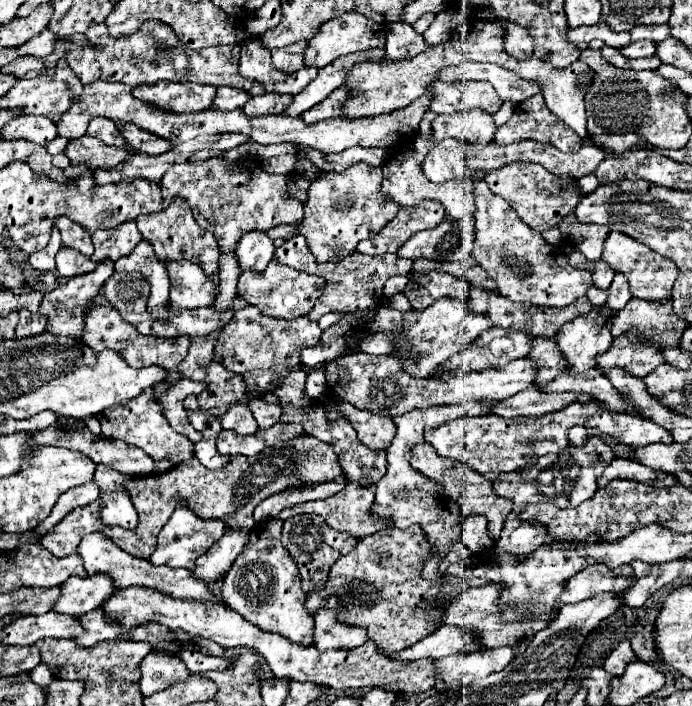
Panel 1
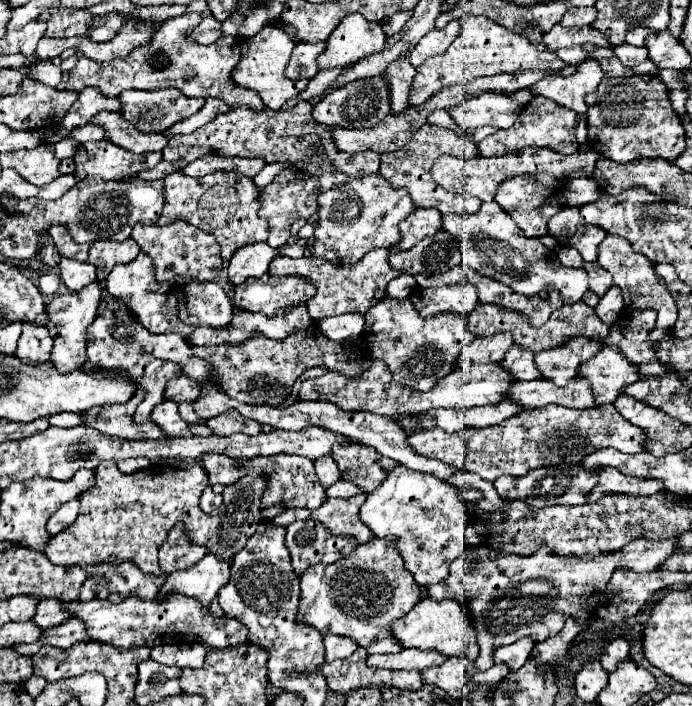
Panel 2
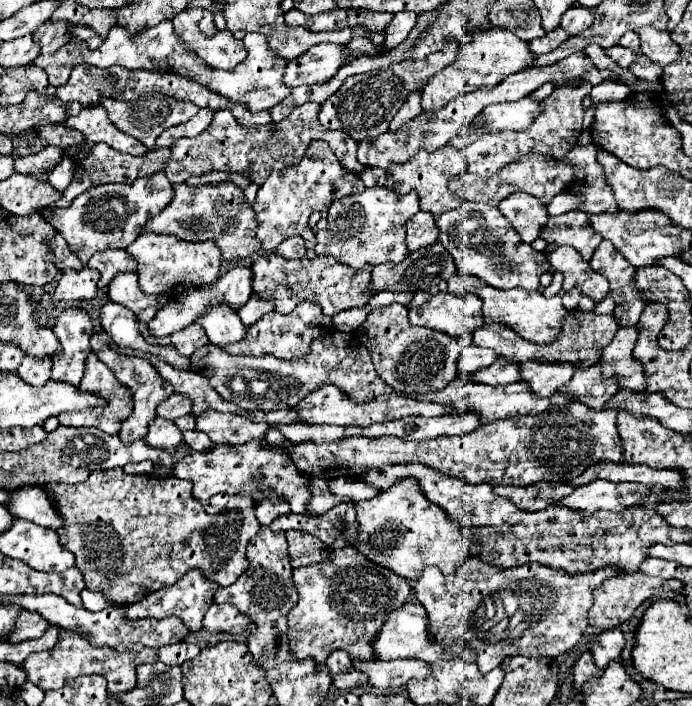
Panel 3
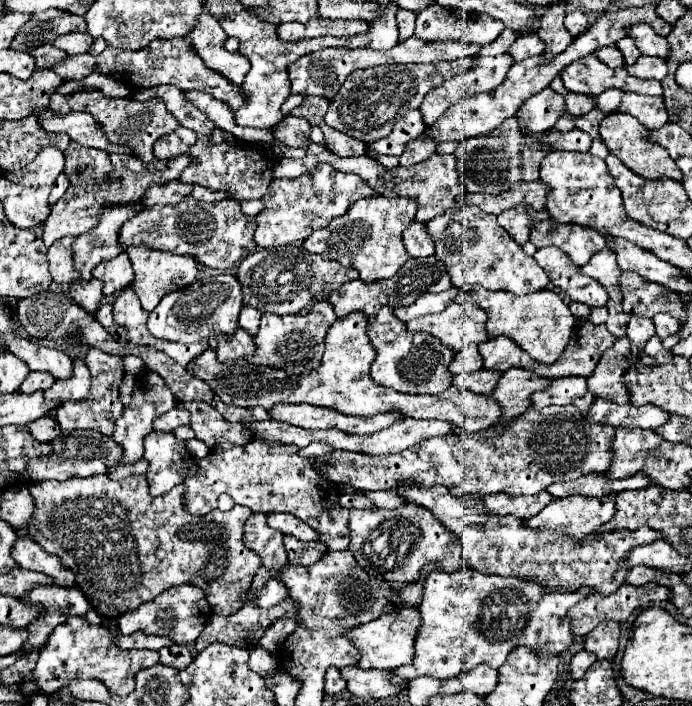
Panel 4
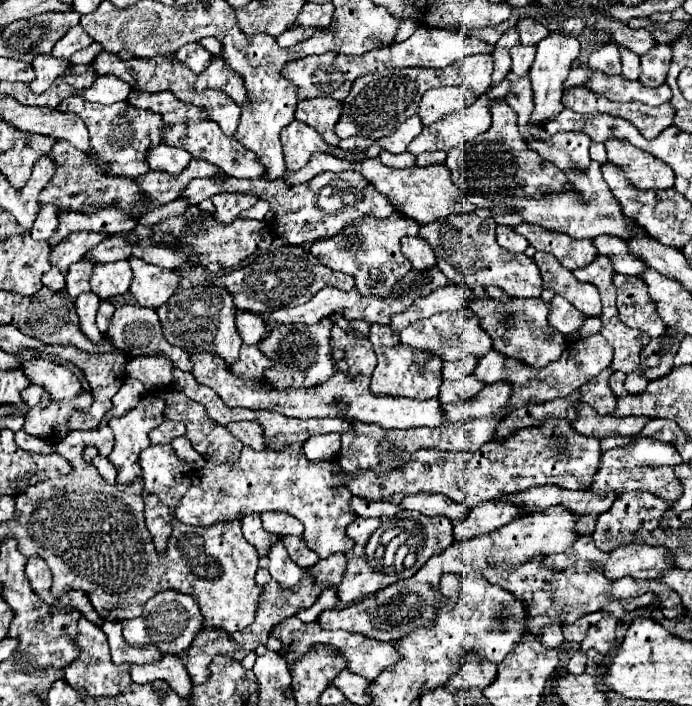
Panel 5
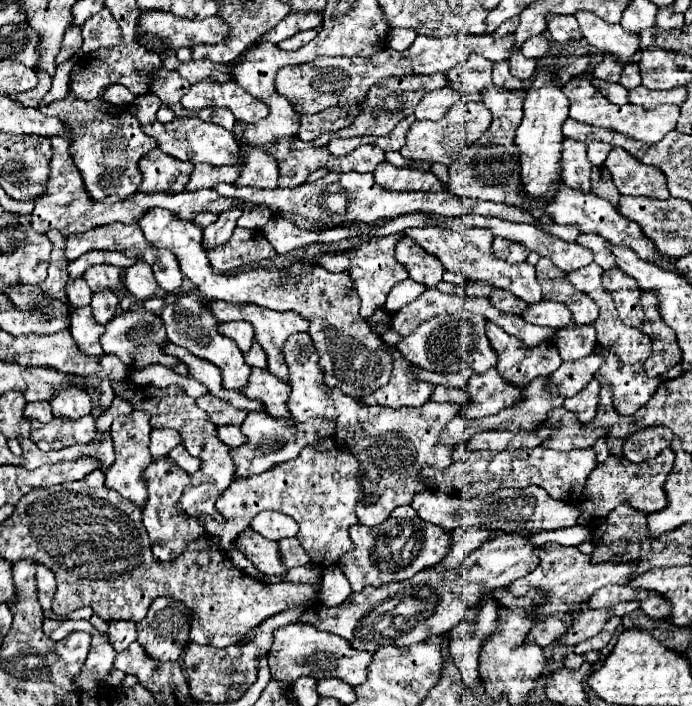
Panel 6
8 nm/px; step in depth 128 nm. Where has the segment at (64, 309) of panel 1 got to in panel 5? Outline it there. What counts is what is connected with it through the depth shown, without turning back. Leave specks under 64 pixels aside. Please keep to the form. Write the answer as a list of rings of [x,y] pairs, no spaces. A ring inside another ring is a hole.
[[[82,392],[82,396],[78,396],[76,400],[64,400],[60,404],[50,402],[48,408],[36,406],[26,414],[26,424],[22,430],[42,440],[46,440],[46,436],[64,438],[70,432],[70,426],[68,426],[70,414],[74,410],[88,412],[90,404],[92,404],[92,394]]]

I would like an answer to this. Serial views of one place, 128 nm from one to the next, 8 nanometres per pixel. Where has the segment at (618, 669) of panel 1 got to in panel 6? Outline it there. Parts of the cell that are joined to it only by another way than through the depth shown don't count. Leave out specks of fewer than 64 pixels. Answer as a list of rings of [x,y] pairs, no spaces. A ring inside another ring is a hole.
[[[618,616],[610,618],[610,620],[606,622],[606,626],[602,628],[602,632],[598,632],[596,636],[592,636],[592,638],[576,644],[576,646],[574,646],[574,652],[576,652],[576,654],[586,654],[586,652],[590,652],[590,650],[600,652],[600,650],[610,642],[610,638],[612,638],[612,634],[614,634],[614,630],[616,630],[618,624],[620,624],[620,618],[618,618]]]

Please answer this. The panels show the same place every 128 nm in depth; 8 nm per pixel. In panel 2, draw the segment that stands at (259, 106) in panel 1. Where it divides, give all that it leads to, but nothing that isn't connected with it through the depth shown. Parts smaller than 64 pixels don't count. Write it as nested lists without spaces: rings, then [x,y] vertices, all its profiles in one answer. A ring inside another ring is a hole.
[[[298,102],[292,110],[276,110],[276,112],[272,112],[270,108],[266,108],[264,112],[252,112],[250,108],[236,108],[236,110],[224,112],[188,136],[168,138],[168,146],[162,150],[162,156],[168,162],[178,162],[180,158],[186,156],[186,152],[190,148],[200,146],[200,148],[206,148],[206,154],[216,154],[216,156],[262,158],[262,160],[266,160],[266,164],[272,164],[272,162],[296,164],[300,160],[304,160],[304,156],[308,156],[308,152],[312,152],[314,144],[324,144],[324,152],[328,152],[328,156],[332,156],[332,162],[336,164],[336,168],[340,168],[348,176],[378,174],[380,156],[376,156],[376,152],[348,154],[348,152],[338,150],[330,128],[324,124],[318,124],[312,118],[310,102]]]

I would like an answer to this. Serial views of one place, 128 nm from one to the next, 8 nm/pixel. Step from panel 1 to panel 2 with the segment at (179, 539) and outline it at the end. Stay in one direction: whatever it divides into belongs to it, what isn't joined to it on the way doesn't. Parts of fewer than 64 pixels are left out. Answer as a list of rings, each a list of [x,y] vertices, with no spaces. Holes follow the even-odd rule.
[[[176,524],[176,528],[172,528],[166,544],[160,548],[160,568],[170,574],[174,570],[186,570],[190,566],[194,566],[198,560],[202,560],[206,556],[206,548],[200,548],[196,544],[192,544],[186,536],[184,536],[184,526]]]

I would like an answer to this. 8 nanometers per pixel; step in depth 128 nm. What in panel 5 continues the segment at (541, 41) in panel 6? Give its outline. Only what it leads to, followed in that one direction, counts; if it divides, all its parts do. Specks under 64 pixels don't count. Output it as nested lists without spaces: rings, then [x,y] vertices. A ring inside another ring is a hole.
[[[524,18],[516,26],[520,30],[520,40],[522,40],[524,46],[536,46],[542,38],[548,36],[548,30],[540,22],[536,22],[532,18]]]

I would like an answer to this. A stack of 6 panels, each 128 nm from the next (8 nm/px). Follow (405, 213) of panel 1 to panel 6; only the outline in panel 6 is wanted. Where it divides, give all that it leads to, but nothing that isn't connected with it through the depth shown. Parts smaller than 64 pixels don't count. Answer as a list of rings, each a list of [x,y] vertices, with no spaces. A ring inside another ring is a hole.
[[[402,236],[400,242],[396,244],[396,260],[404,264],[412,280],[428,288],[436,288],[438,282],[442,282],[442,272],[444,272],[442,264],[434,256],[428,256],[428,252],[424,252],[408,236]]]

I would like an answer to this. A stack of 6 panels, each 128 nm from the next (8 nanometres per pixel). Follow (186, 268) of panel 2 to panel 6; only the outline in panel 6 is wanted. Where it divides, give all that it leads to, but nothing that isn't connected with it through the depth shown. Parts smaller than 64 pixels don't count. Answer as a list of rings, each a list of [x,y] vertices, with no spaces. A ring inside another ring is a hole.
[[[136,262],[126,270],[126,288],[130,294],[134,294],[138,300],[146,300],[156,294],[158,284],[152,276],[152,270],[144,262]]]

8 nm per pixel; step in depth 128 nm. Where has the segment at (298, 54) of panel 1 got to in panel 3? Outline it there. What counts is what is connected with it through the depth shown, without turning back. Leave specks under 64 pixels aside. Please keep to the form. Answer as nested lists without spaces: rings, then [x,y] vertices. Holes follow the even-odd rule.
[[[318,44],[316,48],[310,48],[304,56],[288,62],[284,72],[284,84],[288,88],[296,88],[302,84],[326,84],[330,78],[336,76],[342,66],[346,66],[354,58],[356,56],[346,46]]]

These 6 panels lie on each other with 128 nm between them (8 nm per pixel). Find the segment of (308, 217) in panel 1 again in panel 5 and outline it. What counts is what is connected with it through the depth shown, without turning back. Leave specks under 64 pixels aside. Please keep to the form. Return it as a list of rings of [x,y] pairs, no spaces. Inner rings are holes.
[[[400,212],[396,216],[388,216],[388,220],[372,220],[364,218],[358,224],[352,224],[342,230],[342,234],[334,238],[324,238],[314,242],[310,252],[328,268],[340,270],[356,278],[356,290],[362,296],[390,296],[392,286],[400,282],[408,272],[410,264],[400,252],[402,236],[416,236],[420,224],[412,218],[404,218]]]

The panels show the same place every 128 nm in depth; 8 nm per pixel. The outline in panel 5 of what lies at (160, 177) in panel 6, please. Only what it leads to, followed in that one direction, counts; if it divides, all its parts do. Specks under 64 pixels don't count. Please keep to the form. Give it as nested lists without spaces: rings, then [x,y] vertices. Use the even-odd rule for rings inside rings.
[[[168,144],[154,146],[146,154],[146,162],[148,162],[150,170],[168,172],[172,176],[180,174],[188,166],[190,160],[192,160],[192,156],[188,156],[188,152],[182,152],[182,148],[168,148]]]

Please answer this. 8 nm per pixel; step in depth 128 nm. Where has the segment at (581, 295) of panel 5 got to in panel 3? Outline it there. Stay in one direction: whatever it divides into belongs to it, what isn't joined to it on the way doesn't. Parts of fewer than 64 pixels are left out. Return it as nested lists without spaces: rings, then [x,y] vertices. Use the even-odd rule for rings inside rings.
[[[546,246],[544,254],[550,266],[556,272],[564,274],[564,292],[580,288],[582,294],[592,298],[594,302],[600,302],[608,296],[608,280],[604,280],[604,276],[600,276],[598,272],[592,272],[592,268],[588,268],[588,262],[580,260],[580,254],[574,248]]]

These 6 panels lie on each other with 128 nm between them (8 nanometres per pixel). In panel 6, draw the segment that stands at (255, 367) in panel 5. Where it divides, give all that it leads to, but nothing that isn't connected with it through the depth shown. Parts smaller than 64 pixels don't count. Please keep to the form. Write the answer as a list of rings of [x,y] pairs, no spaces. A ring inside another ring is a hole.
[[[252,368],[252,376],[250,376],[250,382],[248,382],[248,388],[244,390],[244,394],[248,398],[260,400],[264,404],[264,410],[270,416],[280,418],[280,420],[292,420],[292,416],[286,408],[290,386],[288,384],[284,386],[268,370],[260,372],[260,368]]]

